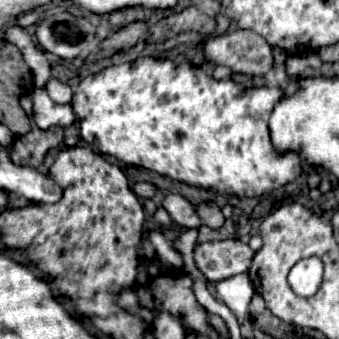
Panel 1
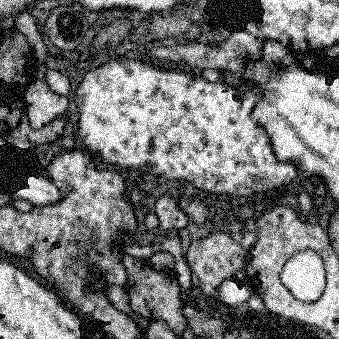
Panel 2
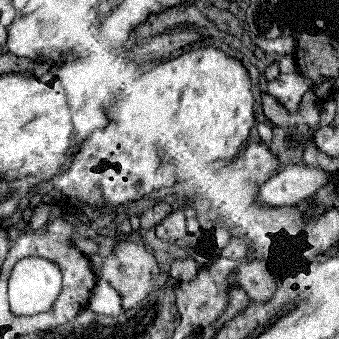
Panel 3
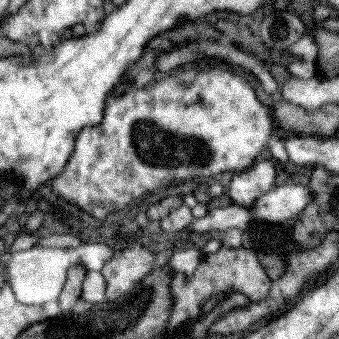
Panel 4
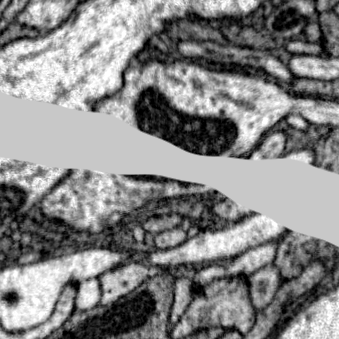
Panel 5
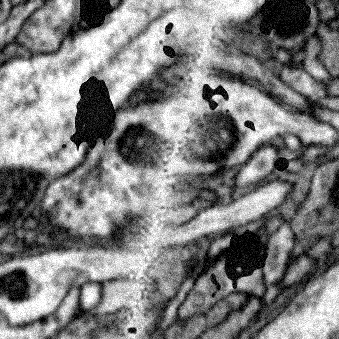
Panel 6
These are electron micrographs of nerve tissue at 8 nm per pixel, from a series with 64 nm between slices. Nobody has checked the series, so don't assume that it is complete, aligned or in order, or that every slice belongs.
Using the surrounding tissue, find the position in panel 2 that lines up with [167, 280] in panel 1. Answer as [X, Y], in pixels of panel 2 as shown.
[161, 281]

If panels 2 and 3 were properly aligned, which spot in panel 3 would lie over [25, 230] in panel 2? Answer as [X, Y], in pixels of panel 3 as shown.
[311, 227]

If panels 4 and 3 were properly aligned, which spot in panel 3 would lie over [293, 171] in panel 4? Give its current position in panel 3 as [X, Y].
[286, 156]

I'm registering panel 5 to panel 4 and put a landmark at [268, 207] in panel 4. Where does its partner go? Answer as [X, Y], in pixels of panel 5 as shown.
[259, 227]

